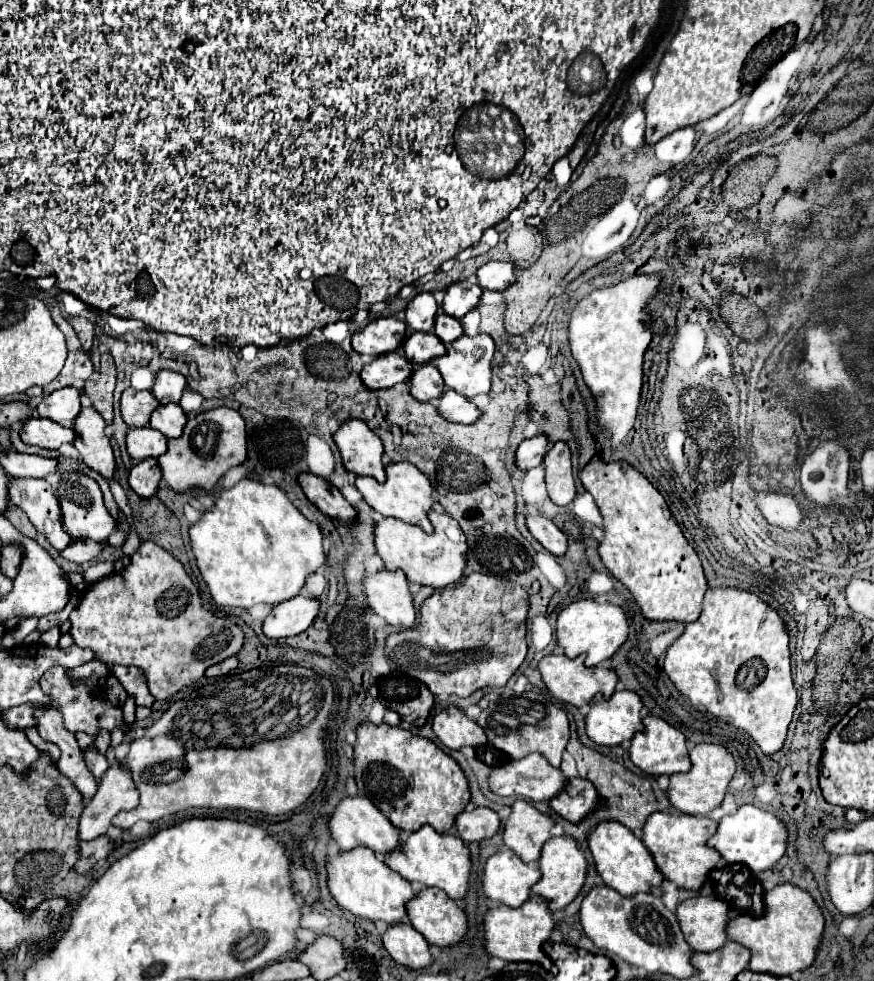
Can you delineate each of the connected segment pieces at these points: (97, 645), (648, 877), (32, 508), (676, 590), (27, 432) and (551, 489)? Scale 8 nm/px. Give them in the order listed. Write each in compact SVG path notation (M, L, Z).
M142 541L130 557L130 565L114 571L100 581L94 581L70 613L70 635L78 647L92 649L106 665L136 665L144 669L146 683L156 701L164 701L186 685L198 681L210 665L216 665L236 655L244 643L240 627L230 619L220 619L202 607L200 595L184 567L162 547L152 541Z
M598 823L590 833L588 833L588 849L594 857L594 865L602 881L616 889L620 895L628 897L638 891L650 893L654 885L660 885L664 881L662 873L656 869L656 863L650 855L650 851L644 847L644 843L628 831L622 823Z
M14 479L10 485L10 501L28 515L30 523L56 551L70 545L72 539L62 529L58 499L44 479Z
M598 455L582 469L580 481L594 497L604 519L604 539L598 545L598 555L606 569L630 589L642 615L648 621L696 621L708 585L700 557L684 539L664 497L634 467L602 463Z
M40 417L26 419L20 429L20 439L26 445L38 445L42 449L58 449L62 443L72 443L74 437L72 429Z
M554 443L546 455L544 455L544 469L546 469L546 489L548 497L560 505L566 507L574 495L574 475L572 475L572 463L570 463L570 449L566 443Z

